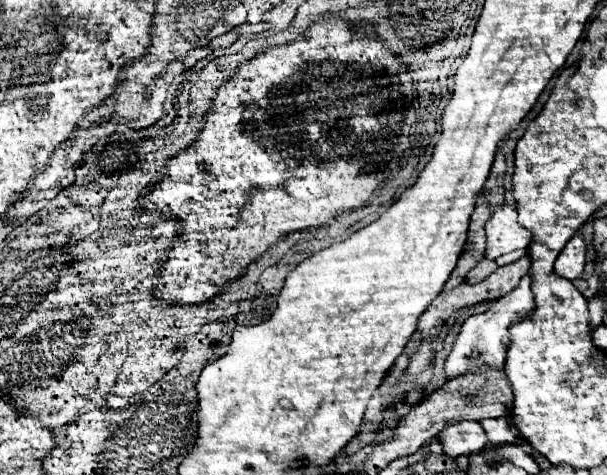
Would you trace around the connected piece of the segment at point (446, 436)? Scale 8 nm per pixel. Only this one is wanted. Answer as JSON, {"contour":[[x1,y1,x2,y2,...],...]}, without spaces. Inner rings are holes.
{"contour":[[457,422,447,426,437,434,439,444,443,446,443,454,449,458,457,458,461,454,469,456,479,452,487,444,487,434,479,422]]}

